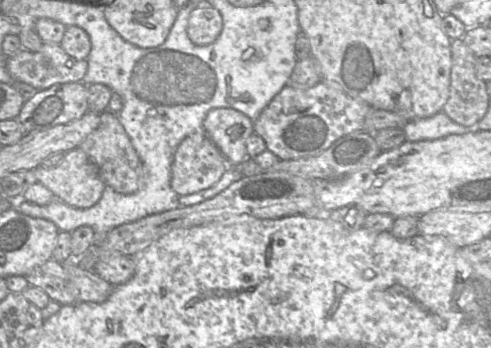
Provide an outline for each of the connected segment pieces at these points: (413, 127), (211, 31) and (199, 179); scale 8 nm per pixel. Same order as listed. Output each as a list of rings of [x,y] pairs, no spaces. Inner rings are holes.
[[[443,111],[433,116],[408,121],[402,129],[407,141],[434,140],[451,134],[464,134],[474,128],[468,128],[452,121]]]
[[[203,3],[190,13],[187,35],[197,46],[207,46],[215,42],[223,29],[220,12],[207,3]]]
[[[196,132],[185,137],[177,146],[171,165],[171,188],[178,196],[194,194],[216,184],[229,165],[205,132]]]

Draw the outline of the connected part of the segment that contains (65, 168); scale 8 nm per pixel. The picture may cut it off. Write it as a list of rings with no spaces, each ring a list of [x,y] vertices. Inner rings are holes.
[[[81,148],[66,152],[62,161],[55,167],[38,166],[33,171],[38,183],[51,190],[57,200],[74,208],[94,206],[100,200],[106,186],[98,167]]]

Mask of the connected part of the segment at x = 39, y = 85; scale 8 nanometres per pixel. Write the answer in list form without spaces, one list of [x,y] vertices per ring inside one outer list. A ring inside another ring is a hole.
[[[43,42],[36,52],[22,49],[16,55],[7,57],[6,68],[14,80],[26,83],[36,90],[44,90],[56,84],[82,82],[88,63],[87,60],[77,60],[68,55],[60,44]]]

